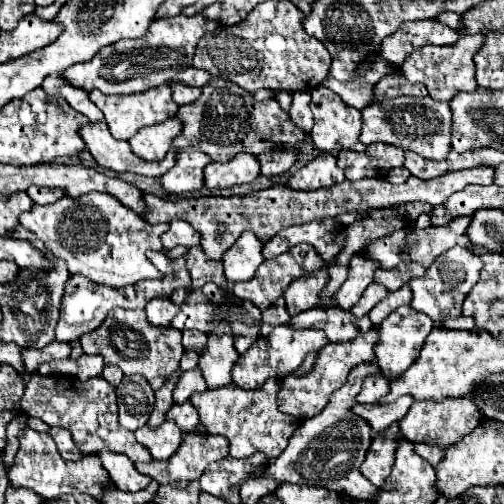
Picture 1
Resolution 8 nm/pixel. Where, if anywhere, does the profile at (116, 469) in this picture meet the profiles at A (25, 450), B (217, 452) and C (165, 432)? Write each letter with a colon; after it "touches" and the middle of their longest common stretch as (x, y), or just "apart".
A: touches (103, 467)
B: touches (140, 472)
C: apart

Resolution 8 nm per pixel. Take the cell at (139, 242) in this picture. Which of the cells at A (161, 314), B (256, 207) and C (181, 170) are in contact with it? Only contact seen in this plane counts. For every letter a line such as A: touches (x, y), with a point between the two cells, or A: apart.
A: apart
B: touches (146, 221)
C: apart

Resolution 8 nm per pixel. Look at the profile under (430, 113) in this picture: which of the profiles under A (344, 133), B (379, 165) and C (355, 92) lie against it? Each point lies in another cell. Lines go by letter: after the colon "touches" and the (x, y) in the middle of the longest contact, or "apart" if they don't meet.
A: touches (359, 131)
B: touches (387, 144)
C: touches (368, 106)

